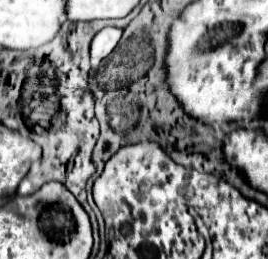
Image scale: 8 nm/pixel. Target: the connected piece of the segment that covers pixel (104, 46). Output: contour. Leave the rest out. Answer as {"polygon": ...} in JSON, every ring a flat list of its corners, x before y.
{"polygon":[[105,27,101,29,95,37,93,37,93,43,91,43,91,59,93,63,97,65,101,59,105,59,119,43,121,39,121,33,123,29,117,29,117,27]]}

